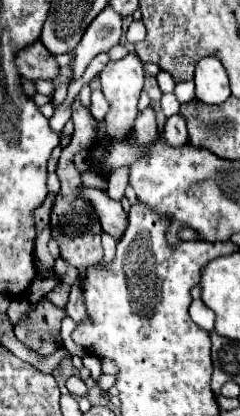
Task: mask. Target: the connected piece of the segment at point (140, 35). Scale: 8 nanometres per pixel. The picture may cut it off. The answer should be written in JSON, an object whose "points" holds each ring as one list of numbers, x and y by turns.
{"points":[[133,21,129,26,126,38,130,43,137,43,144,40,146,37,146,28,142,21]]}

